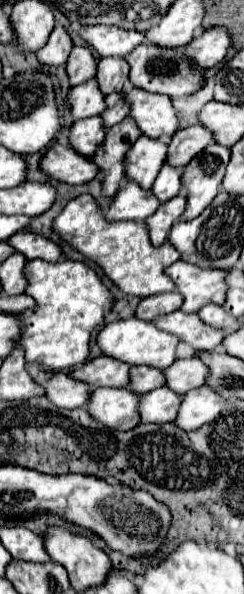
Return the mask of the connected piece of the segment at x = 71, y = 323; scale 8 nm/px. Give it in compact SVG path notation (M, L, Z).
M41 258L27 262L27 294L35 298L37 306L21 314L25 326L19 344L25 348L29 364L39 362L51 370L63 370L83 364L89 358L91 332L105 320L105 308L115 304L111 290L103 284L99 274L77 260L45 262Z

